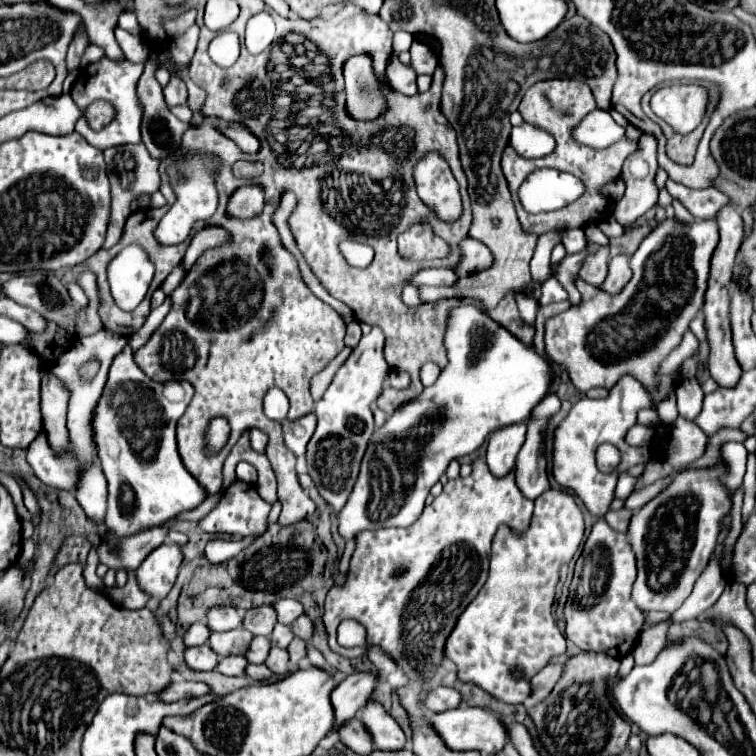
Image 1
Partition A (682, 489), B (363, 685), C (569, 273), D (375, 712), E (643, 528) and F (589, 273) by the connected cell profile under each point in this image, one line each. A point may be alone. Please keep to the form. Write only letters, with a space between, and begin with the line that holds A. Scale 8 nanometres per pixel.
A E
B
C
D
F

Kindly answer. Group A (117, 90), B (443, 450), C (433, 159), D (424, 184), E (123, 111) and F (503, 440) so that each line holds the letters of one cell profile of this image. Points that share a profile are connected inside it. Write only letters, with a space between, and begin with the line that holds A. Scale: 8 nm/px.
A E
B
C D
F

